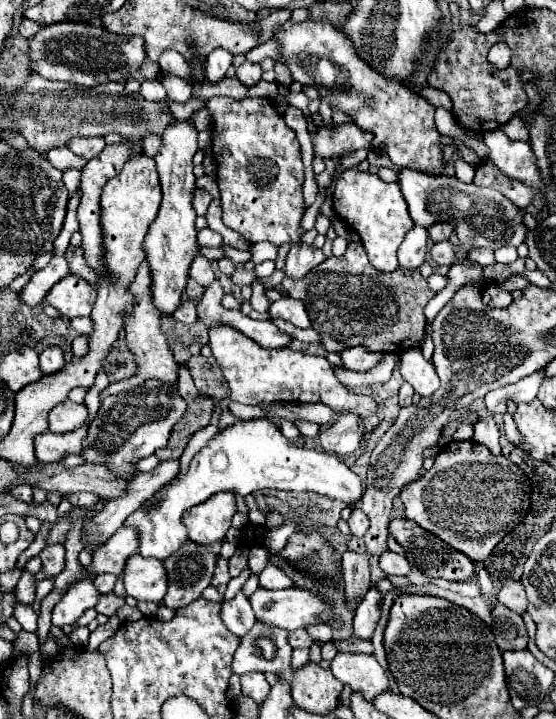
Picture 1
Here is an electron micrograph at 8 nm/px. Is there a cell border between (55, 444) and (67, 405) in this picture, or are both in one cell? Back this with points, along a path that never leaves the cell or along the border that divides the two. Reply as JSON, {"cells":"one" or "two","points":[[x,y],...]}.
{"cells":"two","points":[[49,430],[52,433],[57,434],[69,433],[70,431],[75,431],[76,429],[79,429],[84,424],[84,422],[89,418]]}

